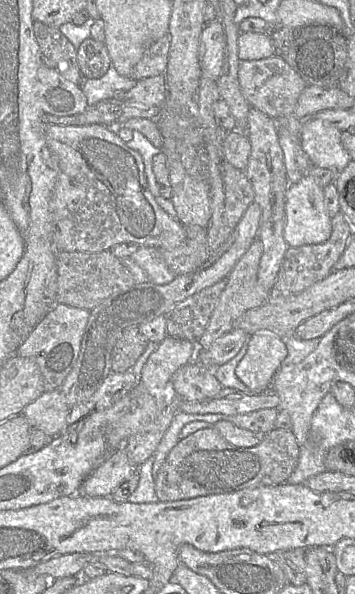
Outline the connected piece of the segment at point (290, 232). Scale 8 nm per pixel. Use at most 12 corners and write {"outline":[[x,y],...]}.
{"outline":[[307,174],[286,192],[289,247],[332,233],[323,188]]}

